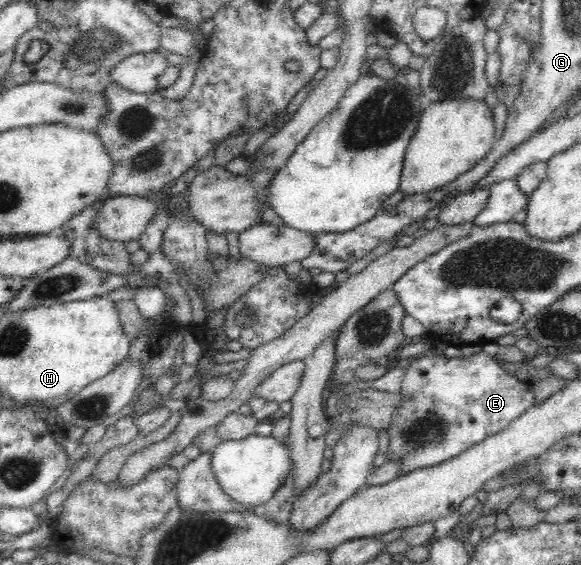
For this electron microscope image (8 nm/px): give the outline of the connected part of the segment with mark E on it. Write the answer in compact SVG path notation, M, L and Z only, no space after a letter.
M480 350L478 353L472 353L469 357L464 358L446 358L446 356L440 356L437 354L431 354L430 352L413 358L412 360L405 363L406 372L405 377L402 381L401 388L398 393L404 394L404 403L400 404L395 409L395 414L393 415L393 420L391 423L391 428L389 429L388 435L390 437L390 447L386 459L399 459L402 464L401 473L406 474L409 471L414 471L414 469L420 469L423 467L432 467L432 465L438 465L442 461L452 459L456 455L460 455L463 451L466 451L468 447L480 443L486 437L494 435L499 431L502 431L504 427L508 427L509 423L512 423L520 415L524 413L528 407L535 404L535 395L533 391L533 384L520 381L518 377L507 373L504 368L500 366L486 351Z

